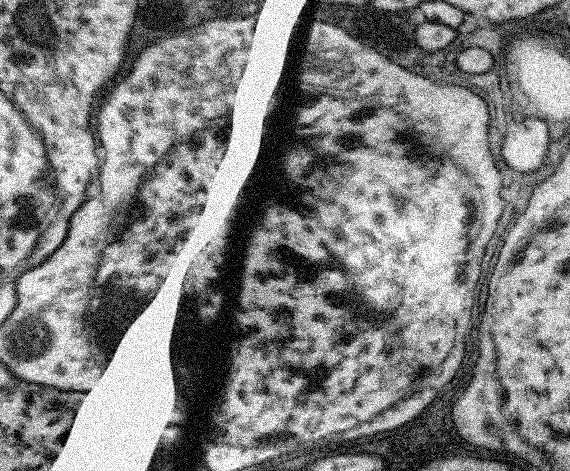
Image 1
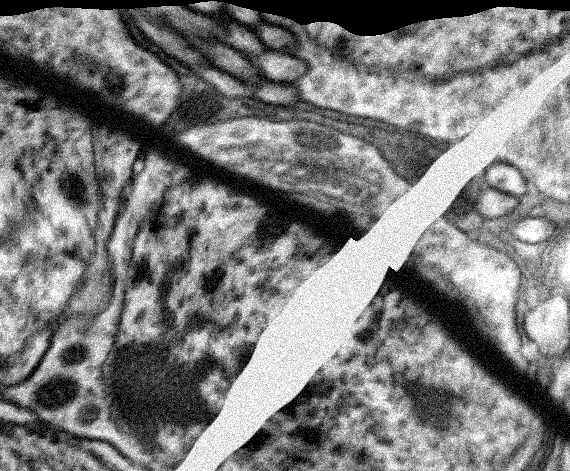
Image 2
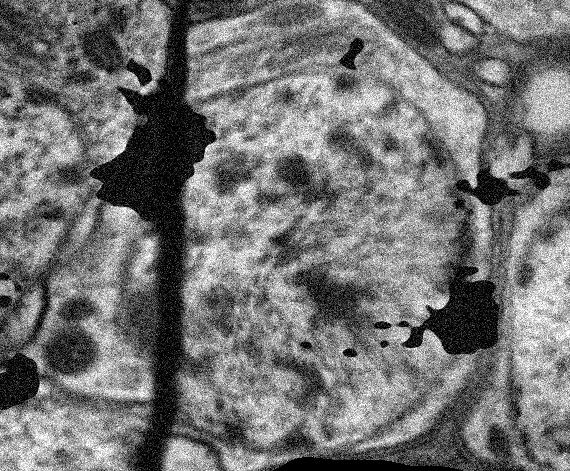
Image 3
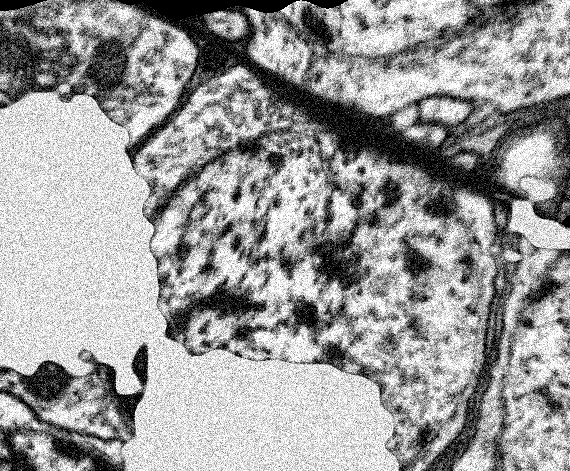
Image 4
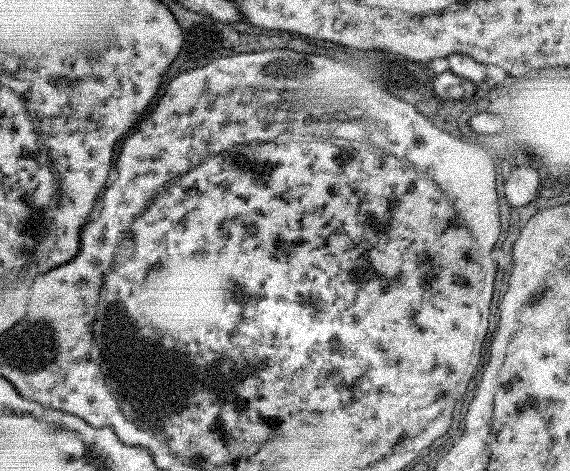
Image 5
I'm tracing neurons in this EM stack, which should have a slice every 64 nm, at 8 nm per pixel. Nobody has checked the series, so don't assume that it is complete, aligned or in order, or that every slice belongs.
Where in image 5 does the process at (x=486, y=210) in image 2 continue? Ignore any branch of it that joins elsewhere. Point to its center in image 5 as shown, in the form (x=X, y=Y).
(x=450, y=86)

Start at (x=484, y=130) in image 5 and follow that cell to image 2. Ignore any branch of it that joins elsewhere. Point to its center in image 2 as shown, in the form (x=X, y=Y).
(x=537, y=231)

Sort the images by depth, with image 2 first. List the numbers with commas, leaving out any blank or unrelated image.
2, 3, 1, 4, 5

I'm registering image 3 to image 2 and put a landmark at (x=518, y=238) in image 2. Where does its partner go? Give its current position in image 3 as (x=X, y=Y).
(x=485, y=80)

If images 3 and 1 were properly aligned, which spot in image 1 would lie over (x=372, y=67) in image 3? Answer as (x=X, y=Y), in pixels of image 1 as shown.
(x=349, y=84)

